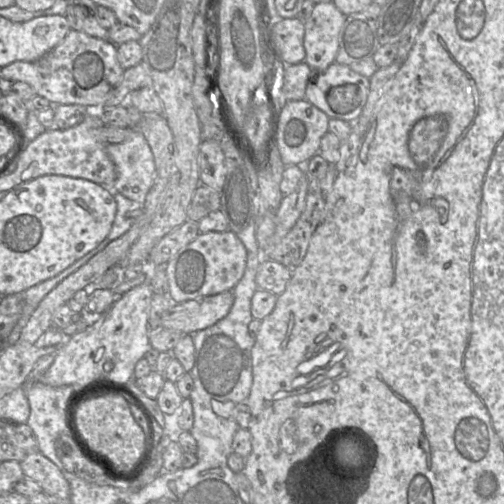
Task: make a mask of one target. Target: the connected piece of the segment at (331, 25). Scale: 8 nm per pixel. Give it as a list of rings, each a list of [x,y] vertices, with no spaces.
[[[333,2],[315,4],[313,12],[304,21],[305,61],[313,71],[324,71],[335,62],[339,49],[339,36],[345,21],[345,15]]]

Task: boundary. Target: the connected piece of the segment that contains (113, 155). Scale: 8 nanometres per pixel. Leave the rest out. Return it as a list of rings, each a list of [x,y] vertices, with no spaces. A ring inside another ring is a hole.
[[[134,130],[134,135],[122,143],[106,145],[106,151],[116,167],[117,177],[112,187],[112,195],[120,193],[126,198],[143,204],[155,178],[155,161],[151,148],[142,132]]]

